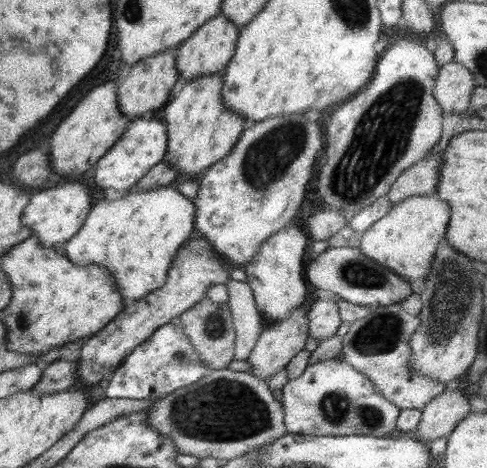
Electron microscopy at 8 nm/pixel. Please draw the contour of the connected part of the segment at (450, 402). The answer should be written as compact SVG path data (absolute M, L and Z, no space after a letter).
M460 388L455 391L445 391L436 396L421 410L421 419L411 436L428 443L444 436L448 437L470 411L469 398L466 398Z

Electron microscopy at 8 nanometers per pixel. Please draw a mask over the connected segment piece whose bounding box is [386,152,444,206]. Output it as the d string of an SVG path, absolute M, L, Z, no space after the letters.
M428 152L428 156L423 160L416 162L402 172L386 195L393 206L412 196L432 197L436 194L436 184L440 178L438 170L442 158L444 158L444 152L438 154Z

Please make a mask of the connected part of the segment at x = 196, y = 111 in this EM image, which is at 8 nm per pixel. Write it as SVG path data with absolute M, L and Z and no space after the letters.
M223 72L205 74L190 80L178 96L169 99L164 107L164 124L168 132L168 150L163 162L153 166L126 193L158 189L176 180L177 175L192 180L196 174L228 156L235 149L238 138L249 125L242 115L225 107L222 98Z

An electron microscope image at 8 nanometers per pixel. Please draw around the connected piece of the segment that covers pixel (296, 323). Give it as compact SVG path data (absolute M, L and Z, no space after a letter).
M301 304L296 310L292 310L284 320L263 327L259 339L247 358L247 362L250 364L250 373L264 381L268 381L274 374L285 368L294 356L305 348L309 337L307 312L308 310Z

